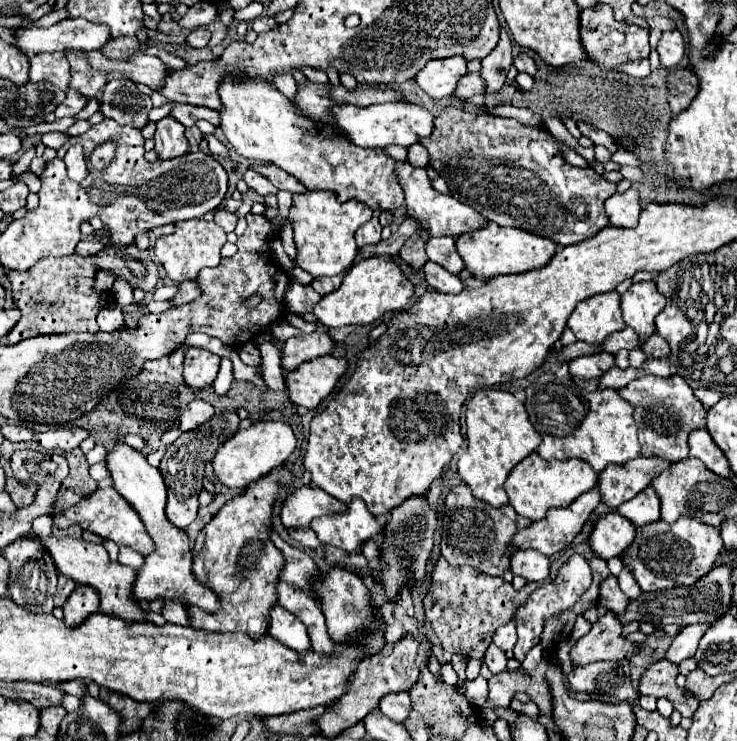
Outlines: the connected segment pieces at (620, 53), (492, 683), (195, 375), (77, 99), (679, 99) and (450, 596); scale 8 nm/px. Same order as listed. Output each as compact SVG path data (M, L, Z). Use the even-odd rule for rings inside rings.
M600 5L596 11L584 9L580 25L582 25L580 35L582 35L582 45L586 49L586 55L592 59L592 63L596 63L602 69L616 69L618 65L628 63L628 61L646 59L650 53L648 31L636 25L618 23L612 15L612 9L606 5Z
M502 671L488 679L488 703L492 707L508 707L510 699L518 691L526 691L530 677L522 671Z
M188 347L184 357L184 381L192 389L204 389L210 387L218 375L220 357L206 351Z
M70 89L68 95L66 95L66 99L64 99L64 103L62 103L60 107L56 107L54 115L56 115L56 117L72 117L72 115L76 115L78 111L82 111L84 105L86 105L84 97L80 97L80 93L76 93L74 89Z
M676 69L668 75L666 89L668 89L668 103L670 103L672 115L678 115L680 111L684 111L696 97L698 93L696 79L698 77L692 75L690 69Z
M442 557L432 573L432 587L424 599L426 619L438 635L442 647L450 653L462 653L468 659L484 659L492 635L500 625L510 621L510 591L514 587L500 577L480 575L476 569L462 565L452 567Z

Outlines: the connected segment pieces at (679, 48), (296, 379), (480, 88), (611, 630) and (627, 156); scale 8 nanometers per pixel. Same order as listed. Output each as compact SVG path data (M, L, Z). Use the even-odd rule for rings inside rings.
M666 31L666 33L662 33L656 51L660 55L660 65L666 67L666 69L674 69L680 63L682 55L684 55L682 35L678 31Z
M332 355L302 363L296 371L284 375L290 401L306 409L316 409L316 405L334 389L344 371L346 359L336 359Z
M466 73L458 87L456 87L456 93L454 97L460 99L460 97L472 97L472 95L482 95L484 93L484 79L478 75L478 73Z
M612 611L600 617L592 629L582 635L570 649L572 665L588 665L596 661L620 661L624 657L632 659L638 643L630 643L622 637L622 623Z
M618 149L618 151L612 155L612 161L618 163L618 165L634 165L634 167L638 167L638 163L640 163L640 159L638 159L636 155L628 153L626 149Z

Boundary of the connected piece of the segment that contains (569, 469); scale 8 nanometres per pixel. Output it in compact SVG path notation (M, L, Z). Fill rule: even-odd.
M538 453L528 455L522 459L508 475L504 483L504 491L508 493L510 505L516 509L518 515L528 517L530 521L544 519L548 509L552 507L568 507L576 497L596 487L596 473L588 463L582 459L568 459L568 461L544 461Z

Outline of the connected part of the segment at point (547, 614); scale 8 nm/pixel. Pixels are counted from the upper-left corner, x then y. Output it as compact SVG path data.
M574 553L558 571L556 579L548 581L546 585L538 587L530 597L528 601L516 611L514 619L516 619L516 631L518 631L518 643L514 645L514 657L518 661L524 661L524 655L540 643L540 635L542 635L542 627L544 627L544 621L554 617L554 615L560 615L562 611L566 611L568 607L572 607L576 603L576 599L590 587L592 583L592 569L588 567L588 561Z

